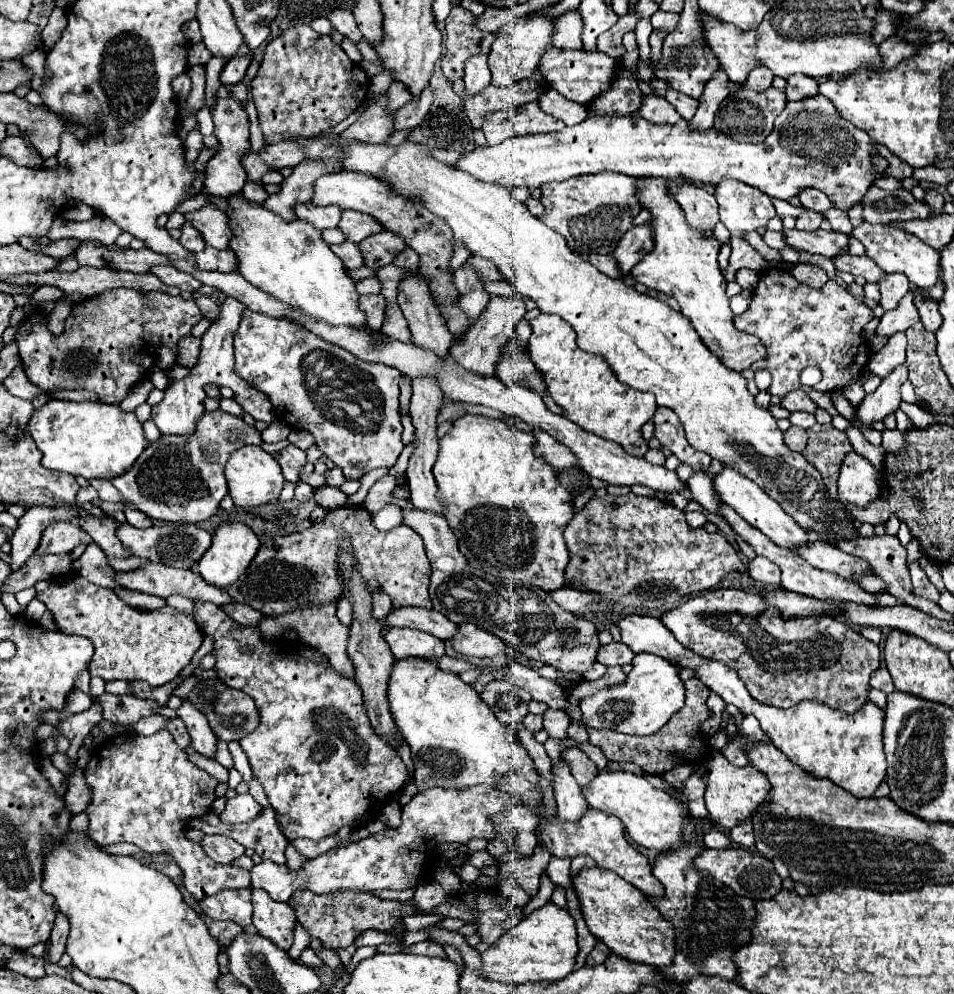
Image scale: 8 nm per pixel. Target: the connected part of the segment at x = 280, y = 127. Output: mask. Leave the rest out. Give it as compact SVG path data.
M309 25L289 27L273 39L251 81L264 145L293 137L313 137L335 127L365 103L367 91L369 77L365 71L329 35L319 35Z

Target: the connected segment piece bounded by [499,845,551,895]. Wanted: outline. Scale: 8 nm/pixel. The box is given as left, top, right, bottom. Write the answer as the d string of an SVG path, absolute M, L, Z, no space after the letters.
M537 845L533 857L529 857L529 859L515 859L511 863L501 865L501 875L499 877L513 877L513 879L517 879L517 883L529 895L537 895L537 891L539 891L539 877L547 869L549 859L551 859L551 853L545 847Z

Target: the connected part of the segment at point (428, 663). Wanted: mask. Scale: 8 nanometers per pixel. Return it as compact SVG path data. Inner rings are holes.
M425 657L395 661L387 697L395 725L411 747L419 791L431 787L463 789L479 783L495 787L503 775L511 773L533 785L539 783L529 753L509 737L505 725L497 721L473 687L461 681L459 675L437 669L437 661Z

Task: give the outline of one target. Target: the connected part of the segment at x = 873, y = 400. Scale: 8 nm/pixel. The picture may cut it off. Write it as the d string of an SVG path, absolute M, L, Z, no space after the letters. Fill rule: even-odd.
M897 365L893 369L893 373L889 373L881 385L877 387L875 393L869 395L869 399L865 399L861 403L861 407L857 409L859 417L863 423L871 425L873 421L881 421L885 415L895 413L899 403L901 403L901 395L899 395L899 387L901 383L907 381L907 365Z

